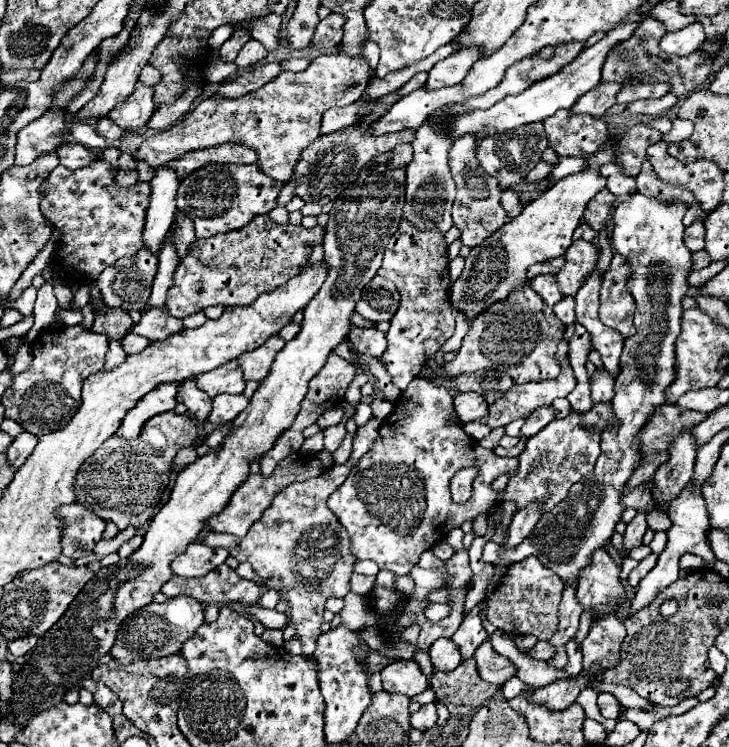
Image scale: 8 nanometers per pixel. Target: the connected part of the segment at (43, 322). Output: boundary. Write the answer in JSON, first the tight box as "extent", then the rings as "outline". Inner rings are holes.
{"extent":[20,283,58,343],"outline":[[[44,283],[38,289],[38,299],[36,299],[36,305],[34,305],[34,325],[32,325],[32,329],[24,337],[20,337],[22,343],[36,341],[50,327],[56,309],[58,309],[58,301],[54,297],[52,285],[50,283]]]}

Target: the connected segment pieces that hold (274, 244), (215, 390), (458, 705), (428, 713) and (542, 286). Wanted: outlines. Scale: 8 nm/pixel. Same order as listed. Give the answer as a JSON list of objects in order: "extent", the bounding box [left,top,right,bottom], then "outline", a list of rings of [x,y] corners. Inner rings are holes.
[{"extent":[166,215,324,319],"outline":[[[258,215],[242,229],[198,239],[180,259],[174,271],[174,285],[168,289],[166,307],[178,319],[204,311],[210,305],[250,305],[258,295],[284,285],[298,275],[314,245],[322,243],[324,227],[306,229],[302,225],[278,225],[268,215]]]},{"extent":[194,359,246,397],"outline":[[[236,359],[220,365],[212,371],[196,375],[194,381],[202,391],[208,393],[208,397],[216,397],[220,393],[242,393],[244,385],[246,385],[244,377],[242,377],[242,369],[236,363]]]},{"extent":[430,659,500,715],"outline":[[[474,659],[462,661],[452,671],[436,671],[430,683],[438,701],[448,707],[450,715],[468,715],[476,711],[500,689],[480,679]]]},{"extent":[410,703,438,731],"outline":[[[428,703],[428,705],[422,705],[416,713],[410,715],[410,725],[412,729],[418,729],[418,731],[430,731],[438,721],[438,715],[436,715],[436,707],[434,703]]]},{"extent":[530,275,562,307],"outline":[[[538,275],[530,281],[530,285],[550,307],[554,307],[562,299],[562,293],[558,289],[558,283],[556,283],[554,275]]]}]

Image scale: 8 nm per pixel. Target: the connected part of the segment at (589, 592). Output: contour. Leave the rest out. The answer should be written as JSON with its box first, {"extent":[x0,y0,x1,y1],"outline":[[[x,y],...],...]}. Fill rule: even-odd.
{"extent":[578,549,624,617],"outline":[[[596,549],[590,557],[590,565],[586,565],[580,571],[580,579],[578,579],[578,599],[582,603],[584,609],[594,607],[594,617],[598,617],[600,613],[610,613],[618,609],[618,603],[624,599],[624,585],[620,581],[620,567],[612,561],[612,557],[608,555],[606,549]]]}

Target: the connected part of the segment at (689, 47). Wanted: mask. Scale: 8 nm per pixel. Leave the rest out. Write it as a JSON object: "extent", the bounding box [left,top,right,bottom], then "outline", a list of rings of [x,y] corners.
{"extent":[660,21,706,55],"outline":[[[694,21],[680,31],[666,33],[660,39],[660,49],[670,55],[690,55],[702,47],[704,39],[706,39],[706,35],[704,35],[702,23]]]}

